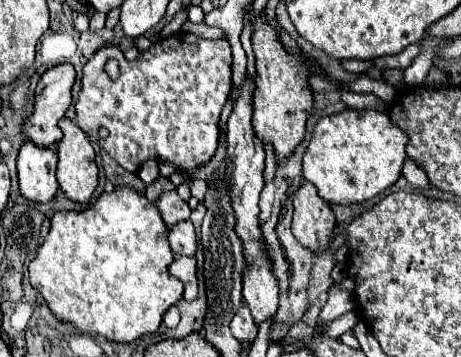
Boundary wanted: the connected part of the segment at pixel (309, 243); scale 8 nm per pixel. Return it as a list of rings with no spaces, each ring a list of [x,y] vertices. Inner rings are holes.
[[[309,181],[301,183],[293,201],[293,235],[313,253],[325,253],[335,237],[335,215]]]

